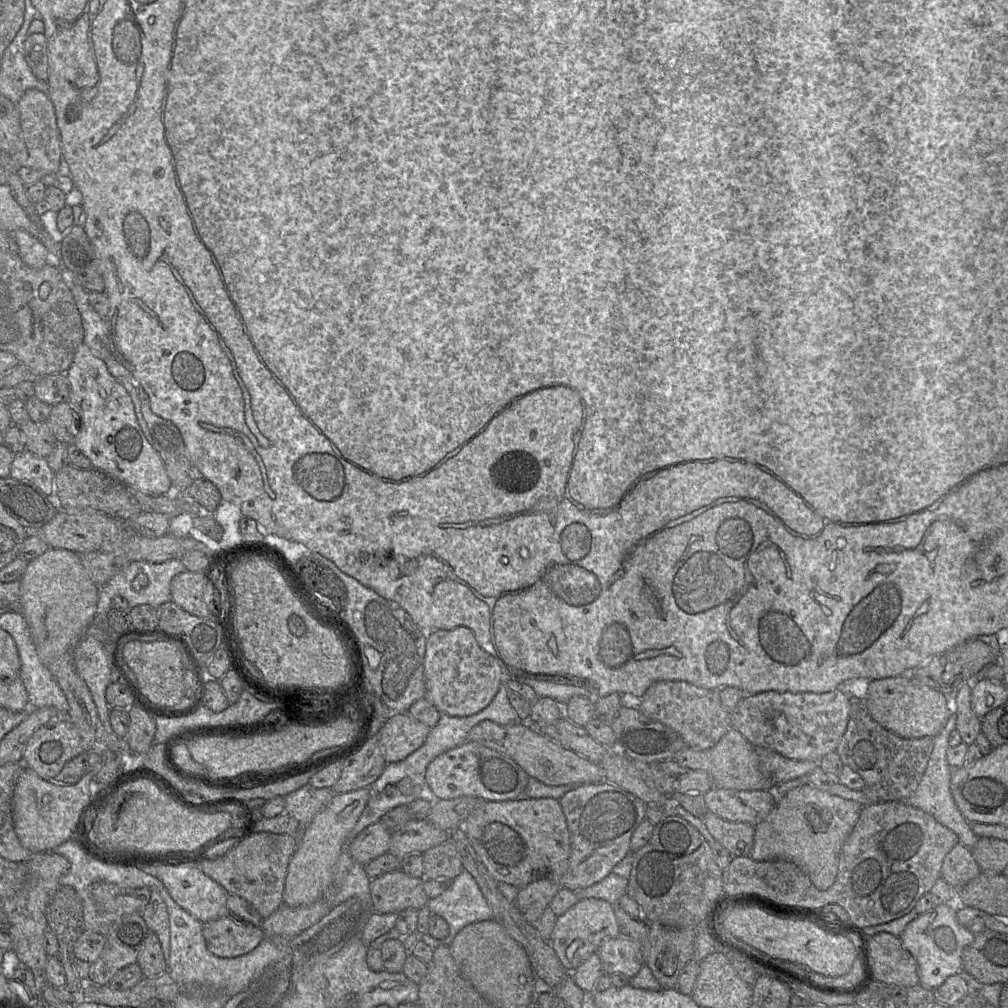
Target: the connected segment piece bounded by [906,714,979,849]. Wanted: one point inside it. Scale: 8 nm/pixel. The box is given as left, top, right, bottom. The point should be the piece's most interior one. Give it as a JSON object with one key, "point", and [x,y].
{"point":[933,795]}

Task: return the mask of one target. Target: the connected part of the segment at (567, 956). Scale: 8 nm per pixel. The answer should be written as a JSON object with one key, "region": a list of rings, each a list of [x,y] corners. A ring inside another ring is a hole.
{"region":[[[590,897],[579,900],[563,915],[557,917],[550,943],[563,966],[573,972],[591,954],[597,952],[605,939],[619,936],[621,935],[615,906],[606,900]]]}

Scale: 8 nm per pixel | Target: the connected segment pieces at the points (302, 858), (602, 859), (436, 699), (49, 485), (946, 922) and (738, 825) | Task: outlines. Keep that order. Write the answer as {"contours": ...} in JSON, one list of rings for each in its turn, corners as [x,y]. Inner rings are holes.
{"contours":[[[[369,787],[335,794],[304,829],[303,837],[293,853],[285,881],[283,903],[290,907],[310,905],[323,897],[332,881],[334,866],[346,847],[346,839],[361,817],[369,800]]],[[[607,781],[581,784],[559,800],[566,817],[571,847],[561,887],[580,890],[608,876],[628,853],[632,853],[631,837],[646,818],[647,803]]],[[[459,626],[452,630],[436,630],[426,633],[424,659],[426,693],[423,698],[432,703],[441,713],[459,717],[474,715],[490,704],[500,685],[506,683],[507,678],[513,680],[507,675],[506,669],[501,667],[492,655],[479,646],[473,632],[469,628]]],[[[27,450],[14,455],[10,477],[35,484],[47,496],[56,495],[55,473],[50,469],[47,459]]],[[[942,904],[920,914],[910,922],[900,936],[903,947],[915,958],[922,987],[935,990],[949,976],[962,969],[962,952],[974,941],[975,934],[963,927],[956,918],[956,906]]],[[[709,810],[703,819],[716,841],[734,857],[750,855],[754,844],[755,826],[744,822],[724,820]]]]}

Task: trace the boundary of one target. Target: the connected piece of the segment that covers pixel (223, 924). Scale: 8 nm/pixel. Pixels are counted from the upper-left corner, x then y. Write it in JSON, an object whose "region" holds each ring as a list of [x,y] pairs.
{"region":[[[232,915],[203,924],[207,949],[218,957],[237,957],[255,949],[265,937],[260,926],[242,921]]]}

